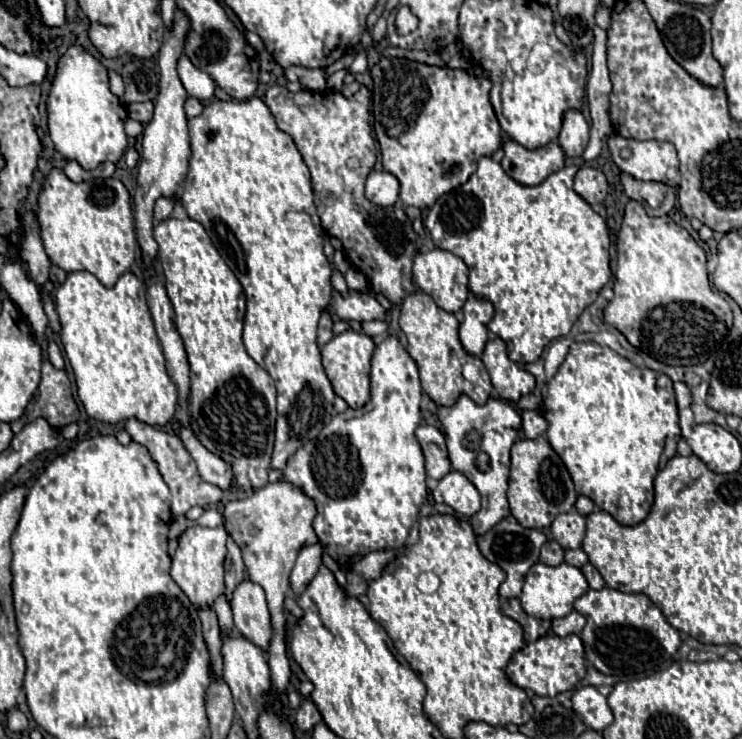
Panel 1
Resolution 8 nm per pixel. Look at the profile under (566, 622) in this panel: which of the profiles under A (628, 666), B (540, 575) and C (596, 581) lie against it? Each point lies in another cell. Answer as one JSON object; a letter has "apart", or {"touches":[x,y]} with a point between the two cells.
{"A":{"touches":[584,618]},"B":{"touches":[564,615]},"C":"apart"}

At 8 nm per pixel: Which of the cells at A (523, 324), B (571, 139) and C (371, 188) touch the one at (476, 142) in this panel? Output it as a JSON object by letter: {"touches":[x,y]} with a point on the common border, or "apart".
{"A":{"touches":[461,184]},"B":"apart","C":{"touches":[398,182]}}

